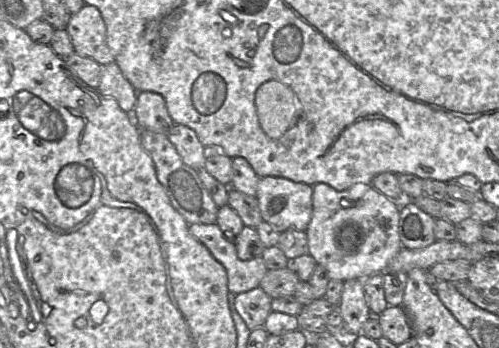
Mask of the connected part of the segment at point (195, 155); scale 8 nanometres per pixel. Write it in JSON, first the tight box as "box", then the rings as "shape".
{"box":[167,124,204,169],"shape":[[[174,124],[167,134],[183,162],[193,169],[204,169],[204,146],[196,133],[189,127]]]}

